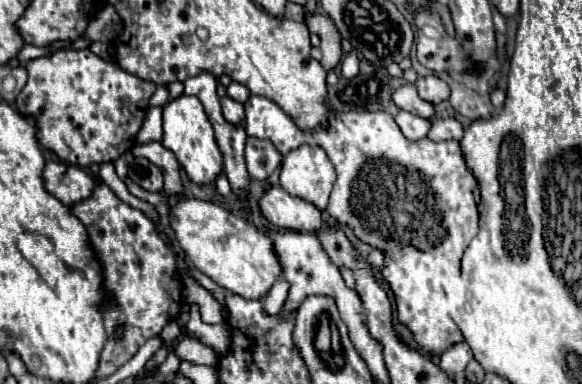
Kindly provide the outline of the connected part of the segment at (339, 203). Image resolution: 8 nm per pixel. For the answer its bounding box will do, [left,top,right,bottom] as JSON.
[245,95,479,355]

